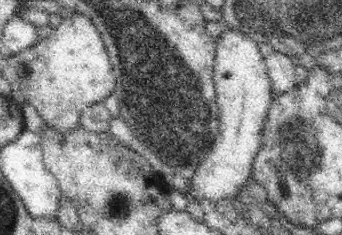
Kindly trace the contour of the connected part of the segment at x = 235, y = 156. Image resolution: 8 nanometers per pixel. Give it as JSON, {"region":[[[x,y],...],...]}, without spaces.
{"region":[[[226,30],[226,34],[216,40],[217,54],[215,54],[215,86],[217,89],[217,104],[219,111],[219,128],[213,146],[209,148],[209,154],[203,153],[201,164],[195,167],[196,178],[189,190],[189,198],[209,199],[216,201],[223,197],[235,197],[239,188],[247,182],[251,176],[253,164],[261,144],[263,142],[263,132],[265,132],[265,122],[267,114],[273,104],[273,93],[270,87],[265,60],[262,57],[258,45],[255,41],[245,37],[245,35]]]}

